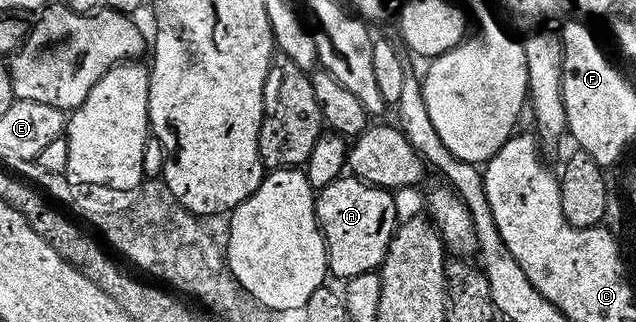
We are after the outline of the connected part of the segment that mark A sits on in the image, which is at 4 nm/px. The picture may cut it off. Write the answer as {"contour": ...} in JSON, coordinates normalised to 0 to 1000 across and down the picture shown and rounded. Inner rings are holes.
{"contour":[[[538,540],[511,584],[502,587],[495,599],[495,615],[497,686],[503,693],[503,711],[513,752],[517,848],[524,860],[530,857],[530,873],[539,876],[557,863],[557,851],[593,842],[597,817],[607,801],[607,776],[613,764],[626,693],[616,596],[608,584],[597,584],[591,571],[579,571],[574,559],[564,559],[561,547]]]}

